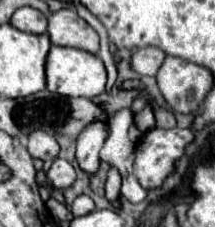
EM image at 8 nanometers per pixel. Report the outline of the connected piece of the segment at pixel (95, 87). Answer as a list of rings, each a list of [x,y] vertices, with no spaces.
[[[53,45],[49,49],[47,61],[45,61],[45,75],[47,75],[45,77],[47,91],[63,95],[63,97],[89,97],[89,99],[93,99],[105,91],[105,81],[107,81],[103,61],[97,55],[91,55],[91,53],[75,49],[75,47],[57,47],[57,45]]]

